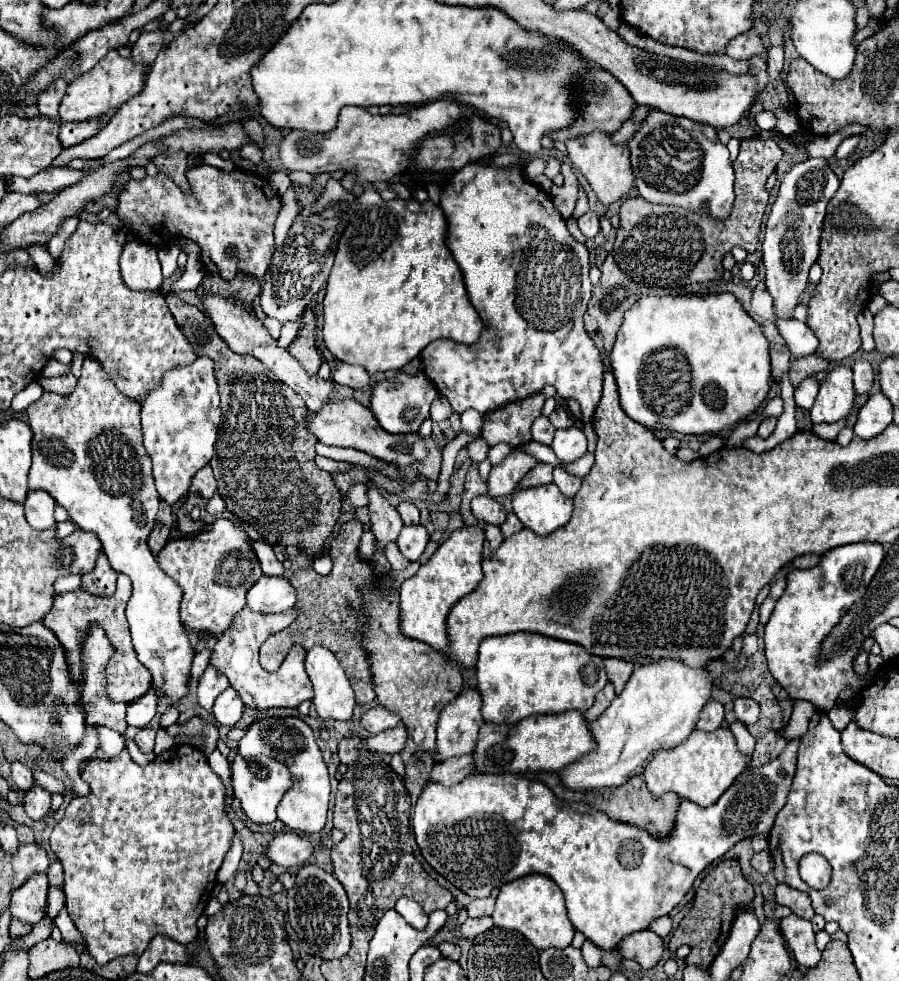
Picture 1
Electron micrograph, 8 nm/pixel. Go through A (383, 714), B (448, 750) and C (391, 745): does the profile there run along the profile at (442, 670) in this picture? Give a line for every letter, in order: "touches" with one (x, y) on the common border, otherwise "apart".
A: touches (390, 710)
B: touches (438, 719)
C: touches (405, 728)

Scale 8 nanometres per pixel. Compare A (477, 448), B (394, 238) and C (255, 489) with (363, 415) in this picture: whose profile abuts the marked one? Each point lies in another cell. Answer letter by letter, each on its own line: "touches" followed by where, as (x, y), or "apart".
A: apart
B: apart
C: touches (311, 431)

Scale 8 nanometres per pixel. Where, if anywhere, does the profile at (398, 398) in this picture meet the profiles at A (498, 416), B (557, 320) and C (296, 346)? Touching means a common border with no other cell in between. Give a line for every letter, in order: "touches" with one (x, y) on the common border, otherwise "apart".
A: apart
B: touches (431, 380)
C: apart

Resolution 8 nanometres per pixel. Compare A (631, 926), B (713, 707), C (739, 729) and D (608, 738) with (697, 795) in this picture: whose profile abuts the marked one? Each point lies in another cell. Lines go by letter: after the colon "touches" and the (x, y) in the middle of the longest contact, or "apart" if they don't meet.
A: touches (718, 798)
B: touches (709, 731)
C: touches (736, 741)
D: touches (667, 749)

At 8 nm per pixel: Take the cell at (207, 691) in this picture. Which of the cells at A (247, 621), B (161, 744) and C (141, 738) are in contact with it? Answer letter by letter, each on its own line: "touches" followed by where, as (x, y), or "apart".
A: touches (221, 672)
B: apart
C: apart

